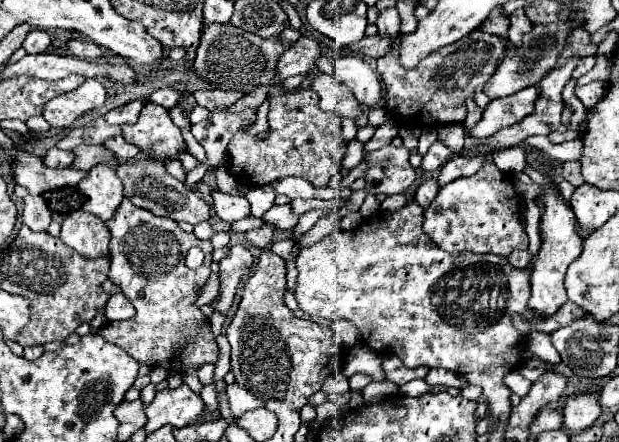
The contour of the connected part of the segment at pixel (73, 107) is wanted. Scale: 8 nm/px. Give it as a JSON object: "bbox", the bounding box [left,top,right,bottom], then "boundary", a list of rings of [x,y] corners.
{"bbox":[44,79,106,129],"boundary":[[[86,79],[78,89],[64,93],[44,107],[44,119],[58,129],[68,129],[76,119],[92,109],[100,109],[106,101],[106,91],[98,79]]]}

